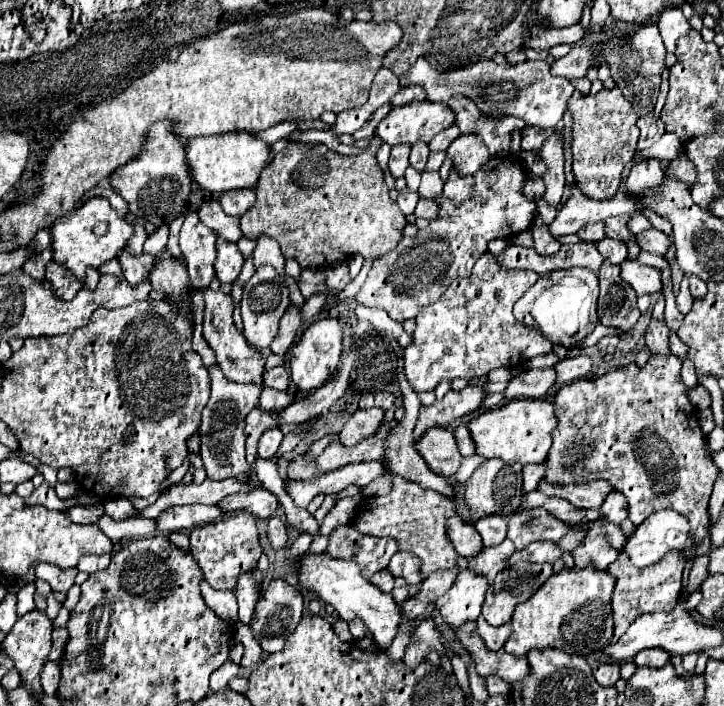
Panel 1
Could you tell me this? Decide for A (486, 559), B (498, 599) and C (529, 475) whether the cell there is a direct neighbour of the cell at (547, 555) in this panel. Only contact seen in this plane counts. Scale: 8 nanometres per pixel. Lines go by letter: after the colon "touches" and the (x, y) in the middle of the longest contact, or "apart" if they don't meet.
A: touches (510, 556)
B: touches (531, 561)
C: apart

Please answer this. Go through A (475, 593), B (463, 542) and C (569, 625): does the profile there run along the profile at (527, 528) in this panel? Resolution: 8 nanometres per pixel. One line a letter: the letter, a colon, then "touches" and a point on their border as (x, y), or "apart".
A: apart
B: apart
C: apart

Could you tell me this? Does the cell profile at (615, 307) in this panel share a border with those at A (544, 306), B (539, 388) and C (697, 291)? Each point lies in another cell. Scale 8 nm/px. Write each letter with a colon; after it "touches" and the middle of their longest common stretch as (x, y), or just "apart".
A: touches (597, 298)
B: apart
C: apart

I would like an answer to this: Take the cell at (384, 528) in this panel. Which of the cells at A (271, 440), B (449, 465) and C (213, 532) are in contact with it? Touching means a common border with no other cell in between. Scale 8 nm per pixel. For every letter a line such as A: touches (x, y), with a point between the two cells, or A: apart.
A: apart
B: apart
C: apart

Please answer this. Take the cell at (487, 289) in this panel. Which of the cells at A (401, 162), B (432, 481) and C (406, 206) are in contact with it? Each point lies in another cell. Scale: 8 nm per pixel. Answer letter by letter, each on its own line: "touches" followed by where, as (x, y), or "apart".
A: apart
B: touches (408, 379)
C: apart

